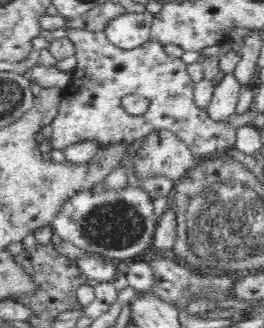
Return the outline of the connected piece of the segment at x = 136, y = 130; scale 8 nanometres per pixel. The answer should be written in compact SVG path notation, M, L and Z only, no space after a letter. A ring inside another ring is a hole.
M67 28L67 39L73 42L76 53L76 67L72 70L71 83L62 90L62 100L55 119L51 123L52 135L49 143L52 149L64 150L66 147L85 141L96 139L99 145L110 143L115 145L119 141L138 144L152 131L169 130L182 139L192 151L196 161L204 161L223 154L227 147L234 147L237 128L233 126L221 127L221 123L213 121L207 112L195 106L193 89L195 82L187 72L187 64L182 58L165 54L164 45L157 40L147 40L135 49L121 49L109 43L103 32L86 31L85 29ZM123 95L142 95L149 100L146 113L133 116L121 106Z

